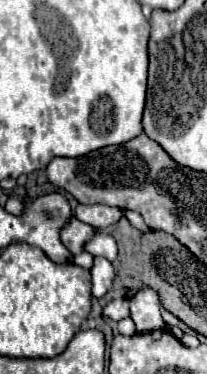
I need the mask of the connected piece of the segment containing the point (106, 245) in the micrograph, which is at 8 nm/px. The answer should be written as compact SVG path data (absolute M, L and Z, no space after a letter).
M99 232L91 242L87 242L85 250L91 252L93 256L105 256L111 262L117 258L117 242L111 234L105 232Z

